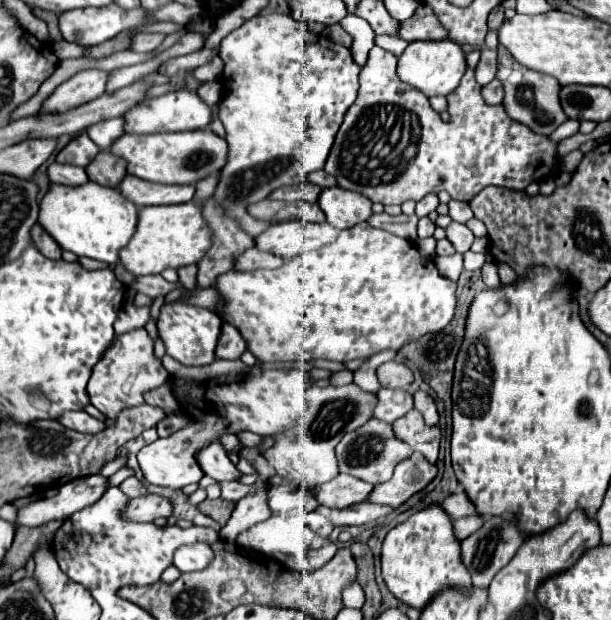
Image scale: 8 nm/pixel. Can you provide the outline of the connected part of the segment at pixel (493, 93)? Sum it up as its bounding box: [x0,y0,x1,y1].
[483,79,503,105]

